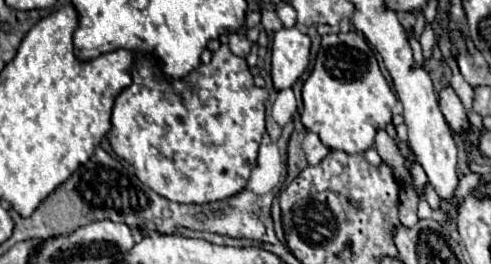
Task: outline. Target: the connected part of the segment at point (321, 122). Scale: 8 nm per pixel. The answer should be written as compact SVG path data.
M357 32L323 36L313 72L303 84L301 122L307 130L319 134L331 150L363 154L373 146L377 130L391 124L396 104L397 97L381 74L373 50Z

